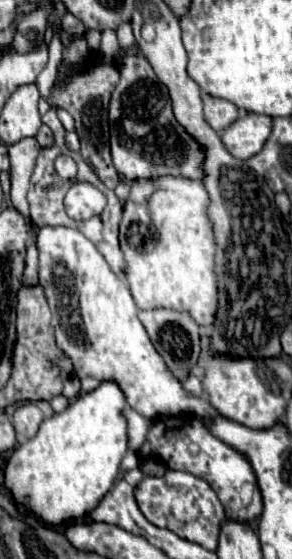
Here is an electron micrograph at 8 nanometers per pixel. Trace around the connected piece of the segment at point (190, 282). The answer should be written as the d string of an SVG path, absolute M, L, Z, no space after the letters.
M163 176L161 180L135 180L131 184L131 194L123 208L121 220L121 250L127 262L127 282L135 304L141 310L151 308L171 308L177 312L187 312L199 326L213 326L217 314L217 274L215 274L215 238L213 228L207 218L209 194L199 180Z

